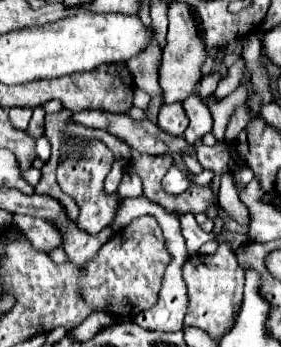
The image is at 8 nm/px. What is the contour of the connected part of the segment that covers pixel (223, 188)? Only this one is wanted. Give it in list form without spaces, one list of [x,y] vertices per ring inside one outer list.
[[[226,172],[221,176],[219,204],[221,204],[221,208],[223,208],[225,212],[229,212],[229,216],[233,216],[239,224],[249,224],[249,210],[245,208],[245,204],[239,202],[237,190],[235,190],[235,186],[233,186],[230,172]]]

